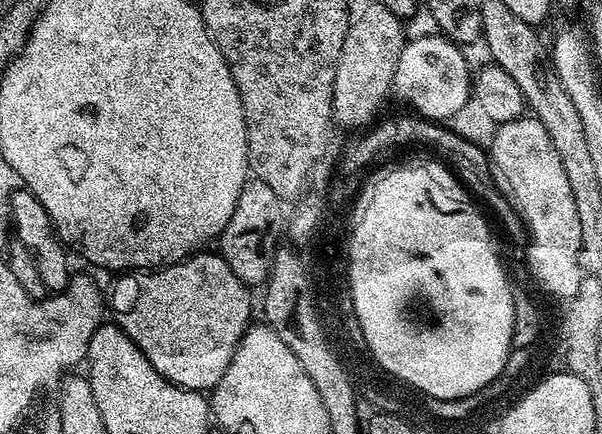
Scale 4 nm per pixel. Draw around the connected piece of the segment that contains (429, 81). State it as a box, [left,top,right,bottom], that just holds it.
[391,33,473,120]

